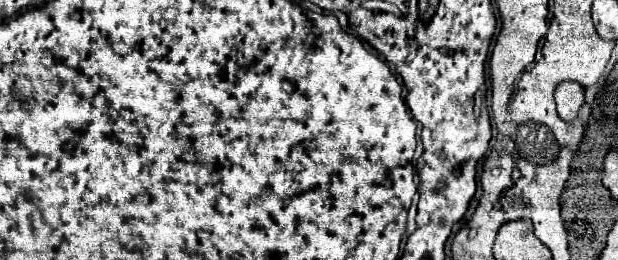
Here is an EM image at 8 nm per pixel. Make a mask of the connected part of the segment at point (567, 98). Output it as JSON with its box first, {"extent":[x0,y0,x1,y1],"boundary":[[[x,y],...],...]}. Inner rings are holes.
{"extent":[555,81,585,121],"boundary":[[[563,81],[555,89],[555,103],[557,113],[563,121],[573,121],[577,117],[577,111],[585,103],[583,99],[583,87],[575,81]]]}

